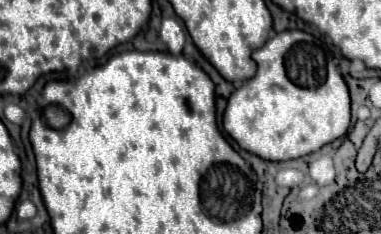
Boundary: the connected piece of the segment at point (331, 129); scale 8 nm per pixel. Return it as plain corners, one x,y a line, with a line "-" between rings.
285,30
275,34
271,40
267,40
265,46
261,46
253,54
257,74
229,96
223,114
223,130
243,150
269,162
301,158
341,138
349,128
351,112
347,84
337,70
339,58
339,50
327,38
315,38
303,30

